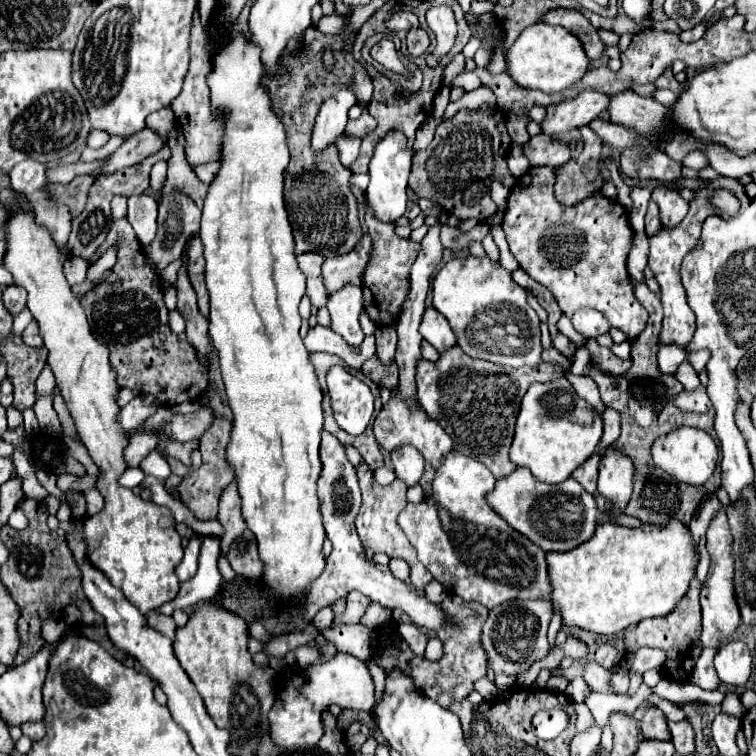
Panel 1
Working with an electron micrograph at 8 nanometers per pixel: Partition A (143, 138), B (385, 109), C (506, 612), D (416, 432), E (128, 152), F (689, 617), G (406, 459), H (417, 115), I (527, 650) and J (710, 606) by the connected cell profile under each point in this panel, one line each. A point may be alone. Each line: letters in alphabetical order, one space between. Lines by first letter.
A E
B H
C I
D
F
G
J

